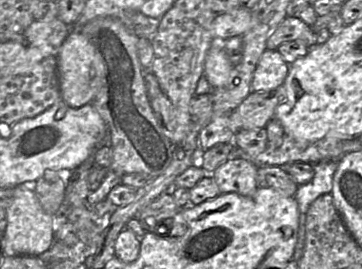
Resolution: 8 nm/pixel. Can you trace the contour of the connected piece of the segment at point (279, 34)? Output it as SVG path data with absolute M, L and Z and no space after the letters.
M286 17L272 32L266 42L266 49L276 50L286 42L302 42L307 48L316 45L317 34L311 26L297 17Z

